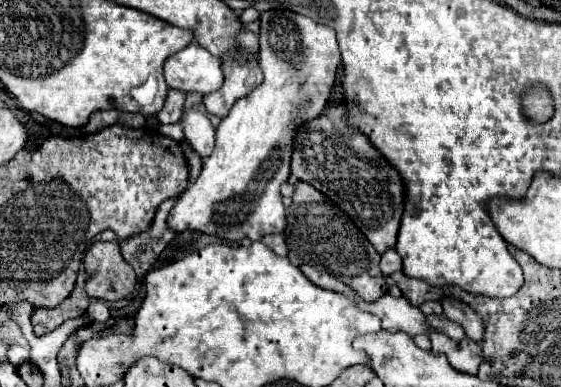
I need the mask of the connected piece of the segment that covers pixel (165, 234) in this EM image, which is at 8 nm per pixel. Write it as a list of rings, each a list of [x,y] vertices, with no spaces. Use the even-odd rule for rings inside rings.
[[[173,197],[171,201],[161,203],[149,231],[145,231],[141,235],[135,235],[135,237],[121,243],[121,253],[123,253],[125,261],[135,269],[137,283],[143,283],[145,275],[151,271],[151,267],[159,259],[161,251],[169,245],[169,241],[175,235],[167,227],[167,215],[169,215],[171,207],[175,205],[175,201],[177,201],[177,197]]]

